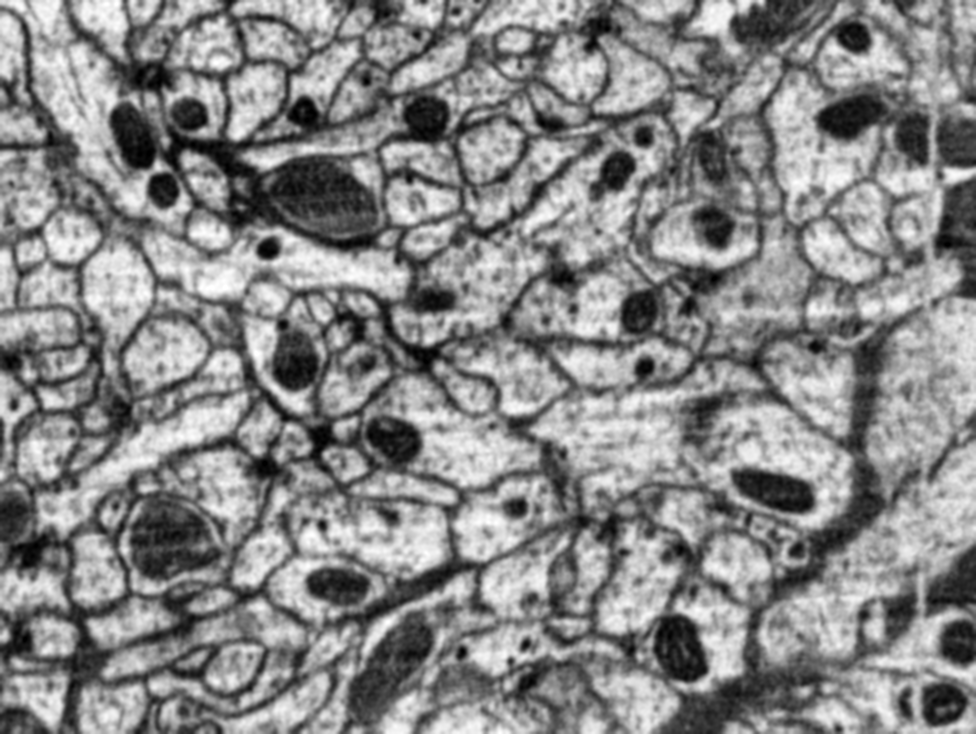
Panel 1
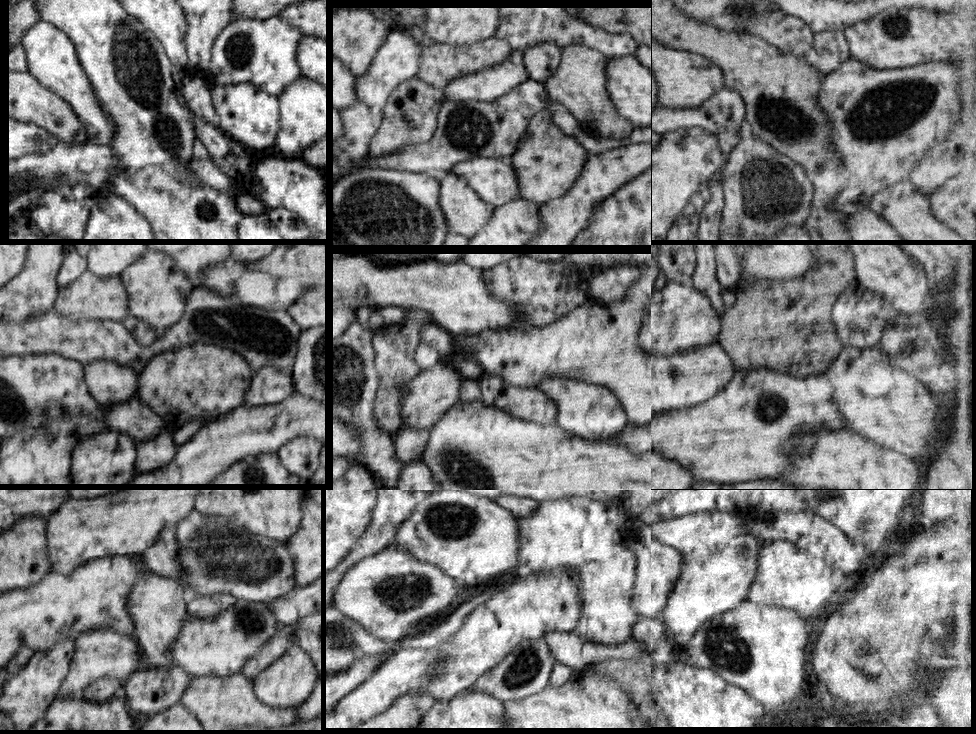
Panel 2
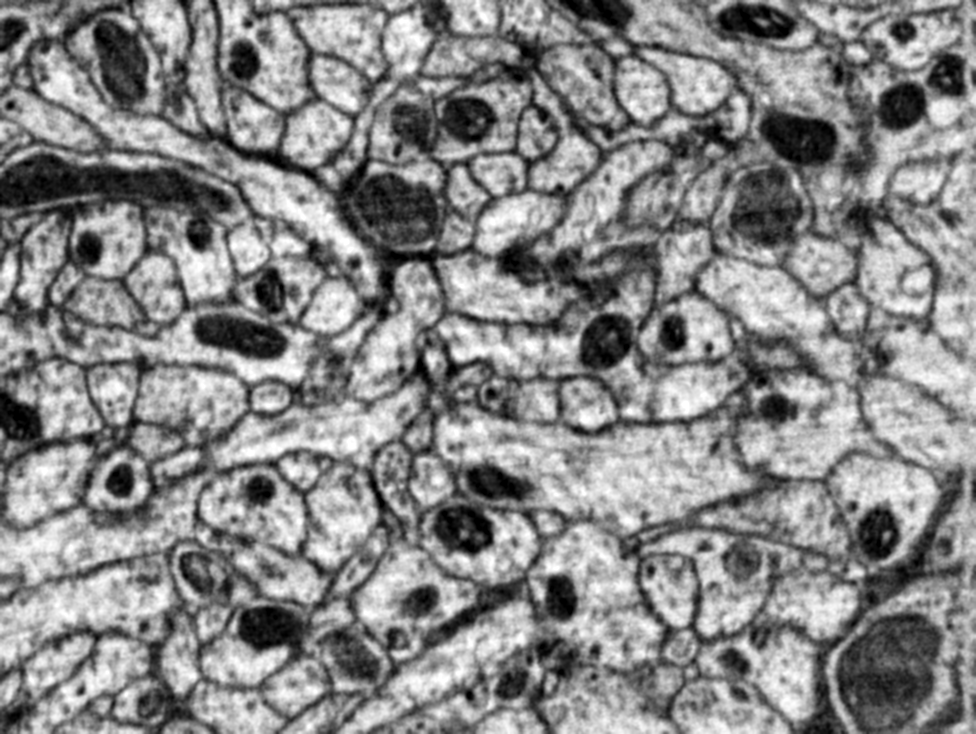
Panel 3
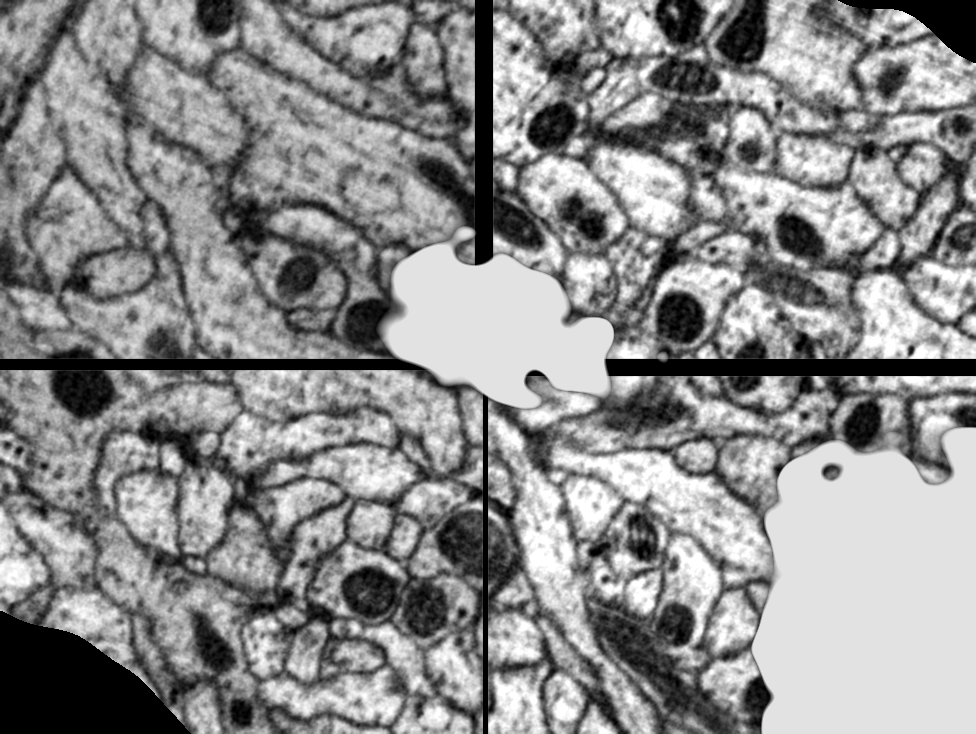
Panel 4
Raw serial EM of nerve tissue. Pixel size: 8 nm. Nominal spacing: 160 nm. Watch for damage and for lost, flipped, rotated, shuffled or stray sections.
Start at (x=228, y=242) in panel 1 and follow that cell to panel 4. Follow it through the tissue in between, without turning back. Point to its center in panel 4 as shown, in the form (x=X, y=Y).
(x=641, y=594)

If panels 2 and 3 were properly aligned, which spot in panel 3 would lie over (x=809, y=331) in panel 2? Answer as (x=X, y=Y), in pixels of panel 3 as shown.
(x=813, y=331)

